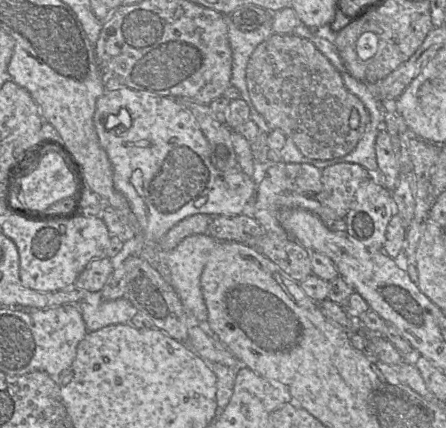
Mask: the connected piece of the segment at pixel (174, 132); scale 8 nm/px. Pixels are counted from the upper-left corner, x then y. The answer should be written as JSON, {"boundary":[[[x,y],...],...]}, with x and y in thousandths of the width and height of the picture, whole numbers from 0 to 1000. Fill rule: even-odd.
{"boundary":[[[274,203],[258,208],[240,208],[238,215],[220,229],[211,264],[211,294],[222,322],[226,343],[238,353],[240,364],[253,390],[253,432],[256,439],[278,453],[289,470],[291,486],[305,505],[316,533],[321,558],[330,570],[354,570],[370,547],[406,514],[439,500],[462,500],[469,505],[525,505],[545,500],[552,479],[570,463],[574,446],[572,423],[545,404],[534,390],[522,400],[498,402],[487,397],[471,376],[471,353],[464,325],[448,304],[433,269],[410,250],[399,231],[388,227],[368,227],[345,222],[332,215],[307,213],[291,206]],[[267,262],[285,262],[289,269],[289,297],[280,306],[271,306],[269,294],[262,297],[267,308],[240,304],[235,283],[249,266],[267,266]]]}

